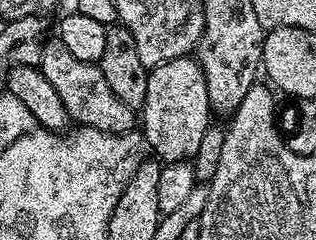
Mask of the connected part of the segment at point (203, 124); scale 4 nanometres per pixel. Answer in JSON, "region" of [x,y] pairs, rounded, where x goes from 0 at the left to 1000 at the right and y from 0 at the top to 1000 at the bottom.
{"region":[[[592,233],[532,250],[532,267],[484,279],[465,304],[468,383],[456,400],[456,433],[443,463],[443,554],[459,604],[491,625],[516,679],[582,675],[611,667],[633,617],[633,583],[646,583],[646,550],[671,521],[671,463],[658,417],[658,350],[646,333],[646,300],[633,283],[623,238]]]}

